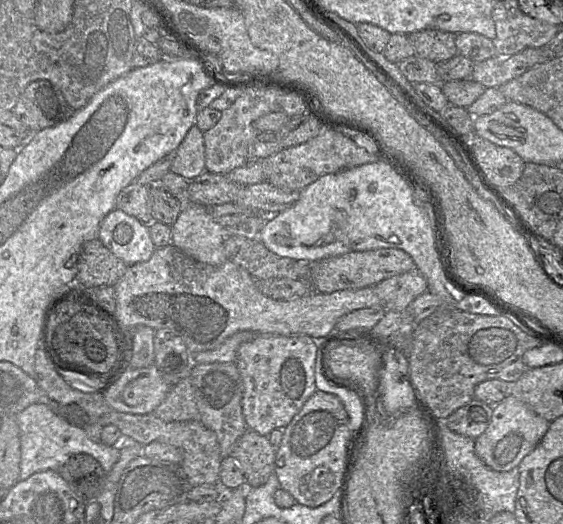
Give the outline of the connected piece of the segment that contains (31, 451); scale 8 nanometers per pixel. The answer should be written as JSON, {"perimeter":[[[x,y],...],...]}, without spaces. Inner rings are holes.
{"perimeter":[[[33,403],[16,415],[20,428],[21,462],[19,480],[44,471],[57,471],[59,467],[75,454],[88,454],[95,458],[108,473],[119,458],[119,449],[107,446],[89,437],[83,427],[72,425],[58,416],[44,403]]]}

